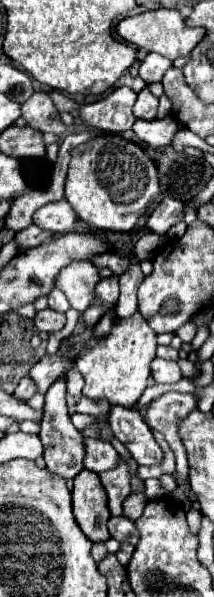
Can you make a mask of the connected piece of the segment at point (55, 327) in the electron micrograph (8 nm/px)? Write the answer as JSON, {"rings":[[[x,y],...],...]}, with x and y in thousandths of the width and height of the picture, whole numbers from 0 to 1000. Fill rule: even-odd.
{"rings":[[[206,518],[206,521],[178,521],[168,524],[159,544],[168,544],[178,554],[262,558],[262,554],[280,554],[308,544],[308,528],[299,524],[271,524],[252,518]]]}

